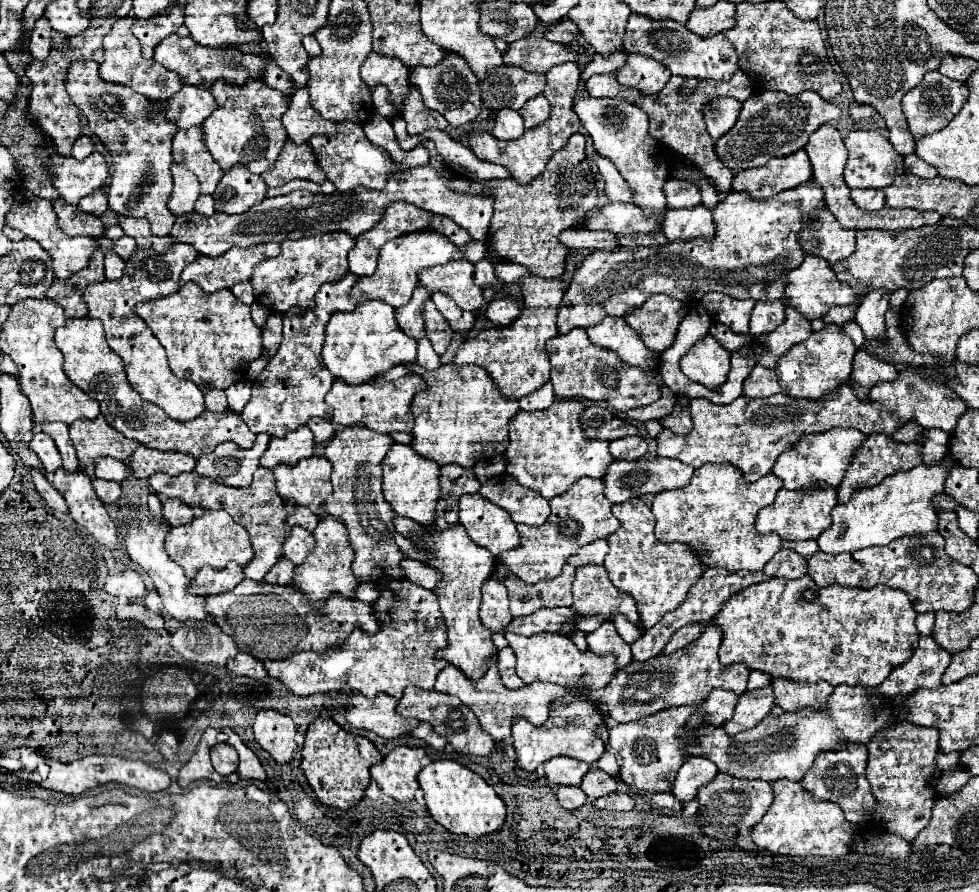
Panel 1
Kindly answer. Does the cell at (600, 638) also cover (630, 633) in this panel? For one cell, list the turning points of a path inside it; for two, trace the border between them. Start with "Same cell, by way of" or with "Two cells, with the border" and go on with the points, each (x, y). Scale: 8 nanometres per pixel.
Two cells, with the border (610, 620), (614, 623), (614, 626), (617, 628), (619, 635), (621, 635), (621, 637), (627, 643), (631, 644)

